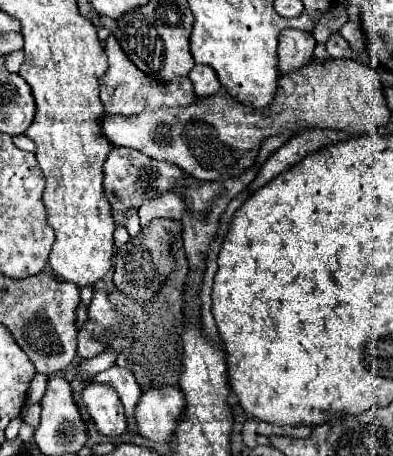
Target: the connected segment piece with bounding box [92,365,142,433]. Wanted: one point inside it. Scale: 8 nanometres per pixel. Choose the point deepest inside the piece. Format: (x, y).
(123, 381)

